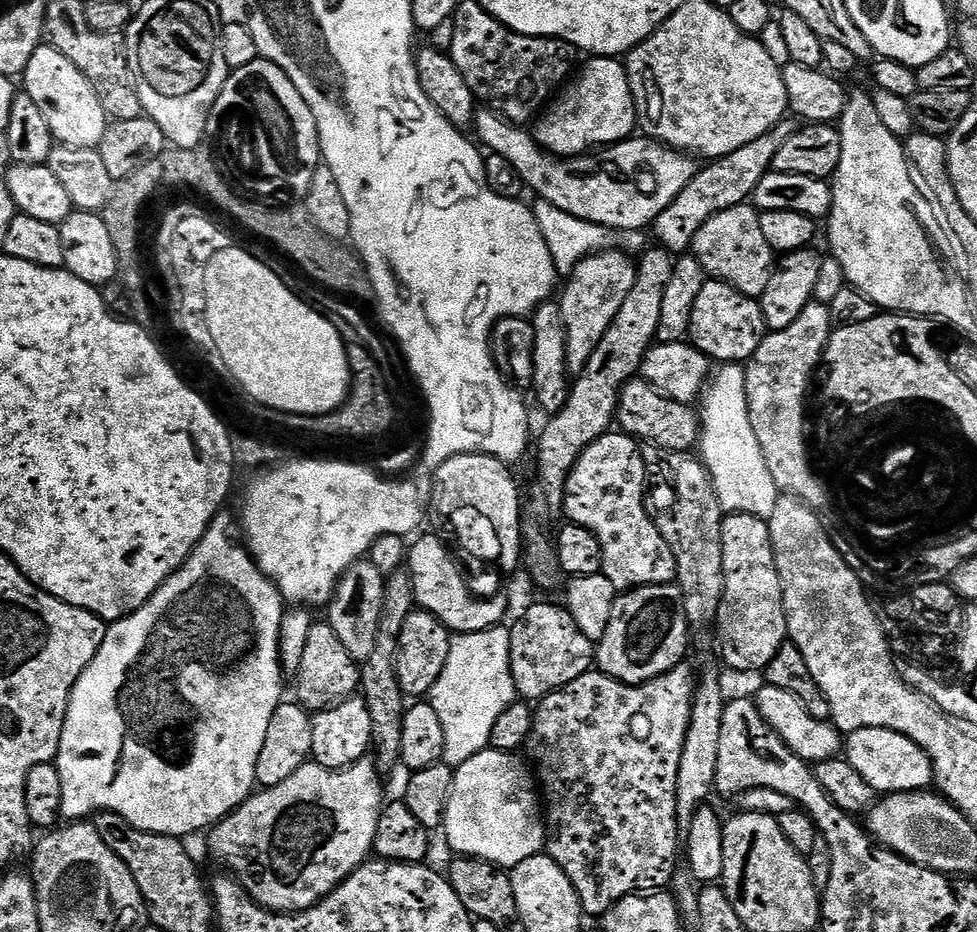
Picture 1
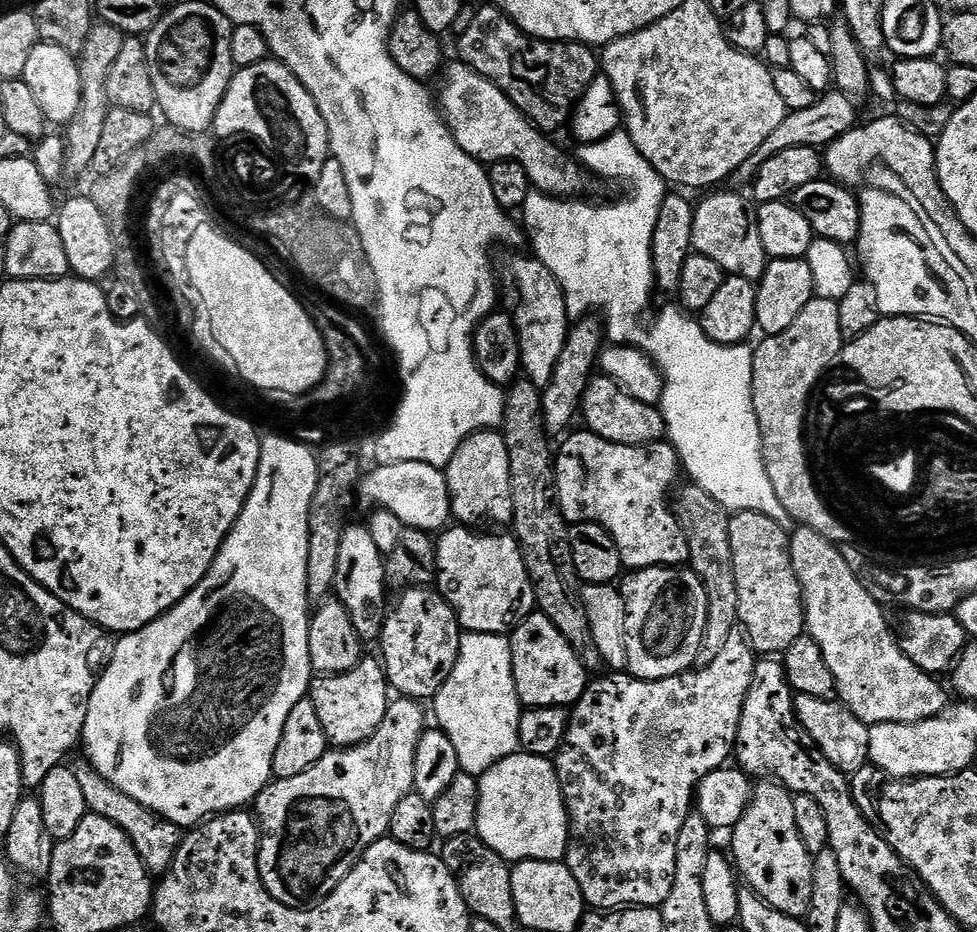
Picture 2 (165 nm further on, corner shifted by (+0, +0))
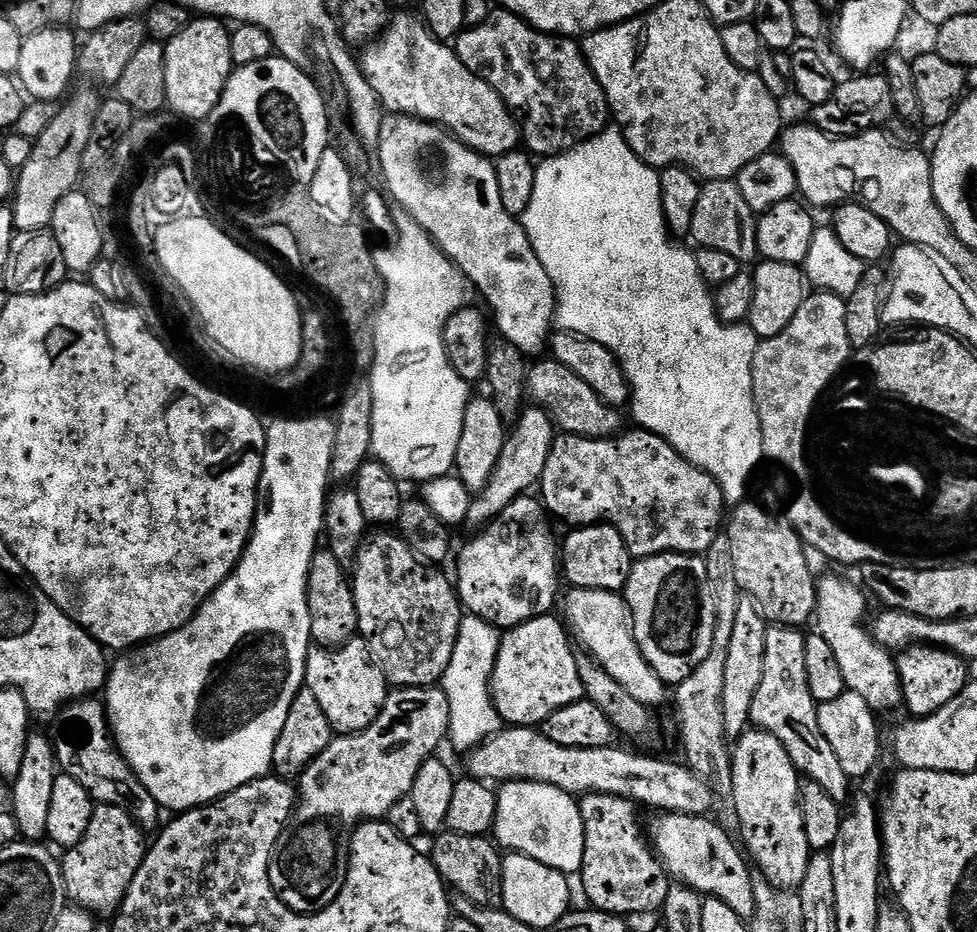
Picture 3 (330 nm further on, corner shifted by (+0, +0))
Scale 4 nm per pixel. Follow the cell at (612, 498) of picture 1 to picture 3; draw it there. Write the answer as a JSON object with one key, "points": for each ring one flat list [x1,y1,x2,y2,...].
{"points":[[643,430,635,431,625,431,607,440,557,435,552,441,550,458,546,458,546,470,538,485,545,509,553,517,556,515,565,520,568,526,612,525,618,534,622,534,629,552,636,558,660,556,663,552,707,553,726,516,726,505,716,479,694,466,685,456,679,456,662,437]]}

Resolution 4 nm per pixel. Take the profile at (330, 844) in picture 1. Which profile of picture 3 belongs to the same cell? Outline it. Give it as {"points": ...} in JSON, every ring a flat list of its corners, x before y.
{"points":[[443,687,396,688,389,691,382,714,369,728,353,736,337,735,322,754,298,777,298,803,287,828,272,849,268,873,272,889,290,910,321,912,338,898,348,873,348,849,354,829,365,822,380,822,394,802,405,799,425,762,433,759,445,743,450,722,450,702]]}

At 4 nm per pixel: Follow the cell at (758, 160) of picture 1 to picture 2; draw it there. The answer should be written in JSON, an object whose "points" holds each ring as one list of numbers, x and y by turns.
{"points":[[829,90,817,95,814,106,806,106,806,110,789,112,786,118,782,118,778,130,774,130,774,134,770,134,770,138,766,138,766,142,762,142,762,146,758,146,758,150,754,150,754,154,750,154,750,158,746,158,742,166,738,166,735,179,750,182,758,174,762,162,767,162,769,158,774,158,774,154,782,154,782,150,790,150,794,146,806,146,817,150,827,149,828,145,839,136,857,127,856,104,857,101,847,96,845,92]]}

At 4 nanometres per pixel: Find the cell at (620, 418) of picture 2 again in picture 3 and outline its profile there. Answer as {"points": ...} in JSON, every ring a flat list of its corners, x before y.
{"points":[[540,358,529,367,526,396,533,405,548,413,549,419,561,433,569,436,607,440,621,431,621,413,602,402,602,398,598,398,598,394,594,394,594,390,590,390,590,386,586,386,586,382,578,378,578,374,574,374,574,370,566,370,566,366,562,366,557,360]]}

